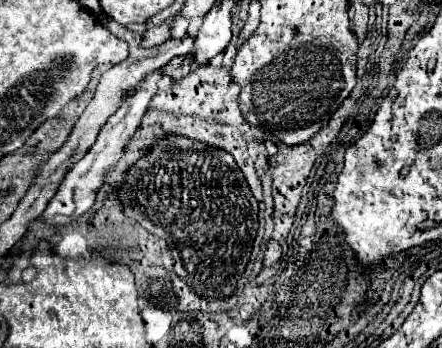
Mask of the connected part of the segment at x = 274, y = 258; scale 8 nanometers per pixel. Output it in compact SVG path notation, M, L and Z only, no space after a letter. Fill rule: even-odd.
M270 240L268 242L268 248L264 252L264 266L274 266L280 260L280 256L282 256L280 244L276 240Z

